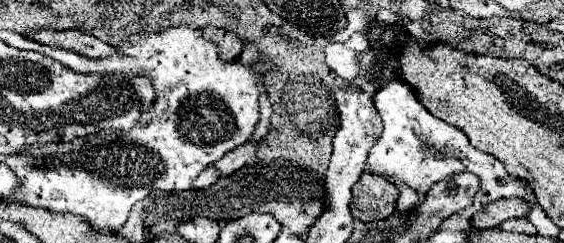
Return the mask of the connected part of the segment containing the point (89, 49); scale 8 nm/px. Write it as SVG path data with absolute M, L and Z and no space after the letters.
M40 30L40 32L28 32L26 38L38 40L42 44L48 46L56 46L56 48L66 48L66 50L74 50L78 54L84 54L88 58L108 58L116 52L114 46L100 42L98 38L84 34L80 30Z

